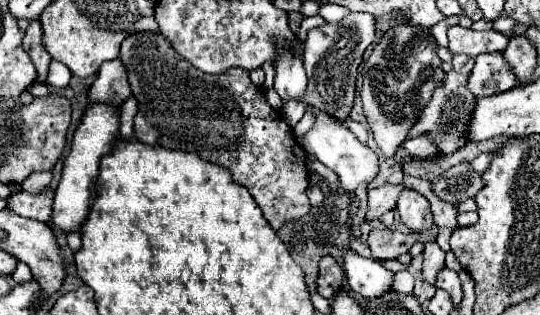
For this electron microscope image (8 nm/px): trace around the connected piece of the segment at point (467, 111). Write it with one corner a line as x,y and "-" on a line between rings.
455,55
453,57
453,71
447,73
443,85
437,87
431,103
421,111
409,137
415,137
415,135
425,133
425,131
427,133
439,133
439,137
443,137
443,149
447,149
447,153
457,151
455,133
463,131
463,125
467,125
467,117
471,117
471,107
475,107
475,97
471,97
471,93
465,87
467,85
467,73
469,73
473,63
475,63
475,59
467,57
467,55

